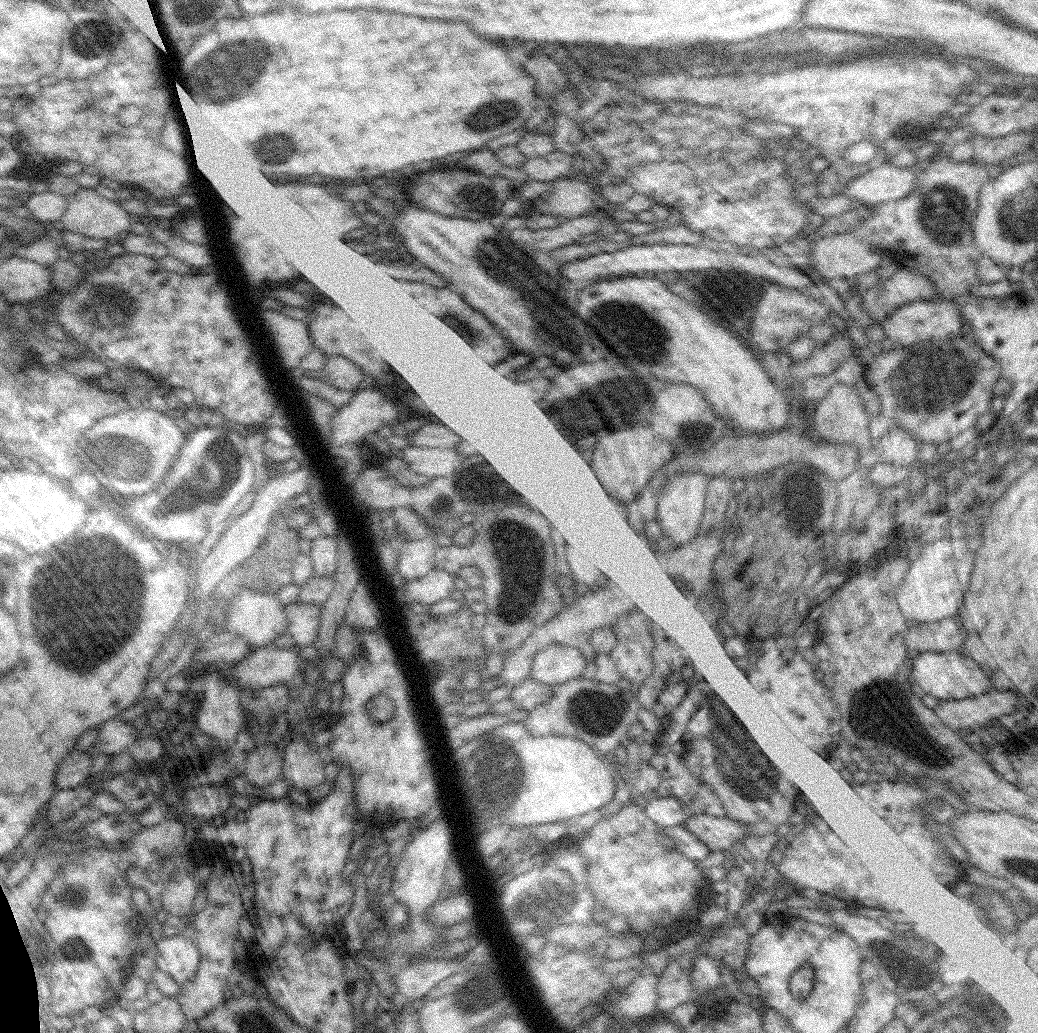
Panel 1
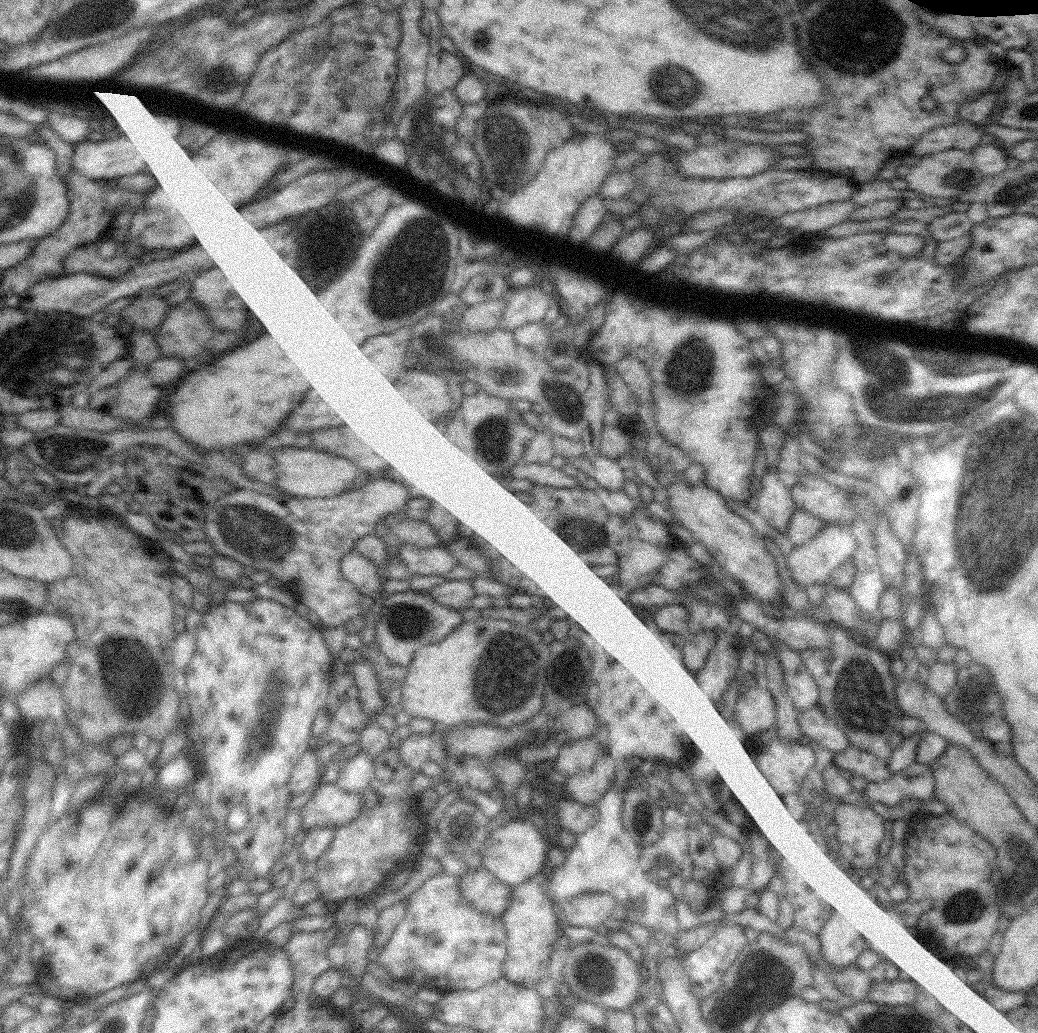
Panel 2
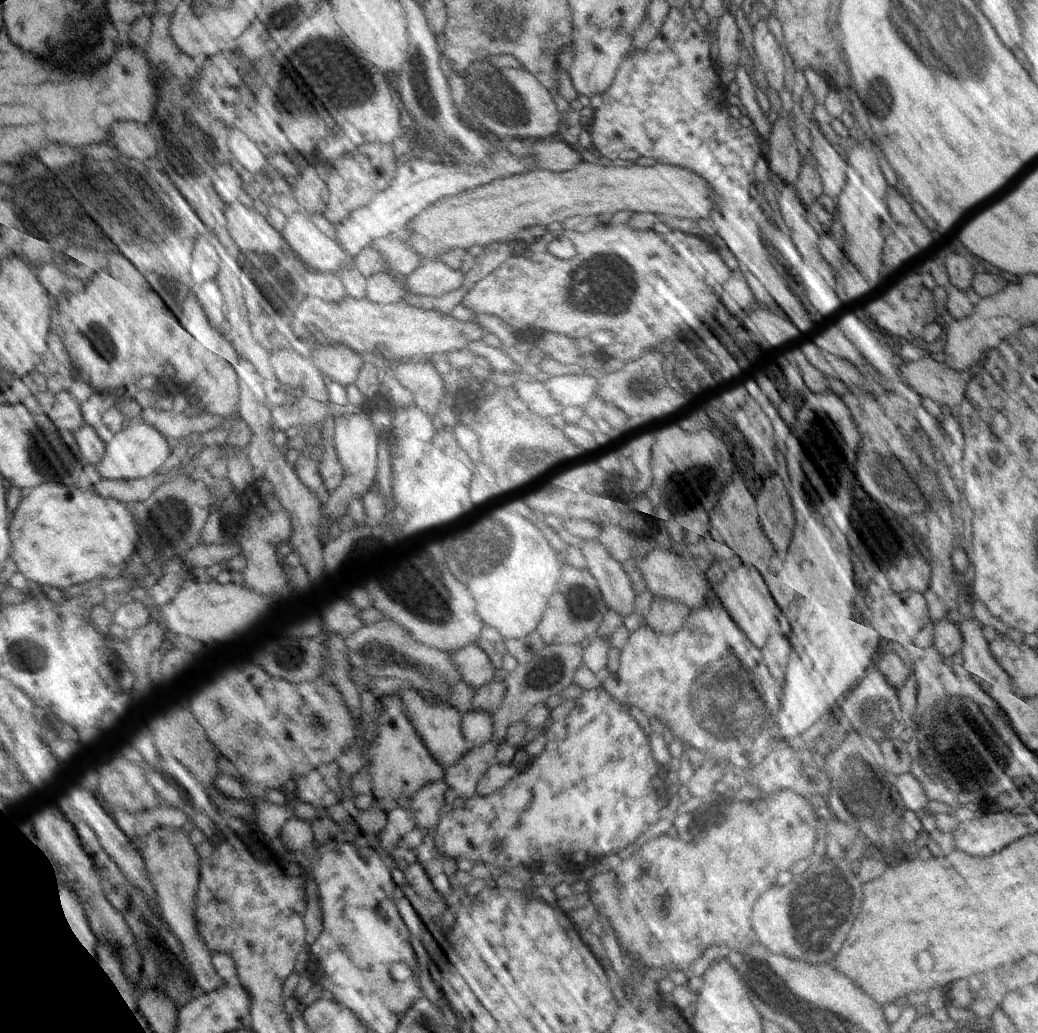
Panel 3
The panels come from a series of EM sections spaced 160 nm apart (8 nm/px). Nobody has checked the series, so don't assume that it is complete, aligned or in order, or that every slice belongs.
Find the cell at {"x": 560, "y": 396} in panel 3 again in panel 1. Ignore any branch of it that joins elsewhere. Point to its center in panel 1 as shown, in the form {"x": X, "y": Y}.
{"x": 419, "y": 557}

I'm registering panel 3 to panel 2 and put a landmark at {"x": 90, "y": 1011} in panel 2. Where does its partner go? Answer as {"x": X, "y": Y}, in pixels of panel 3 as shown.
{"x": 448, "y": 1031}

